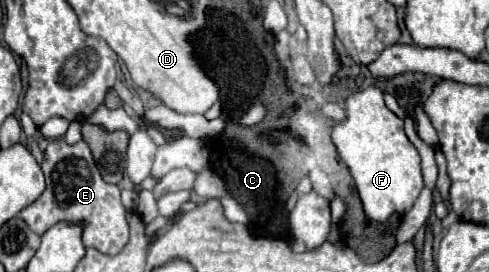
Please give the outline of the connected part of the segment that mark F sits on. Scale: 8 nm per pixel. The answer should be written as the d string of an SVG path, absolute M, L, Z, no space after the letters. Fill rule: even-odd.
M376 86L352 94L346 100L346 110L348 118L334 126L332 140L352 172L366 216L384 222L394 212L408 212L424 186L424 178L420 172L420 154L404 134L404 120L388 110L384 94Z

